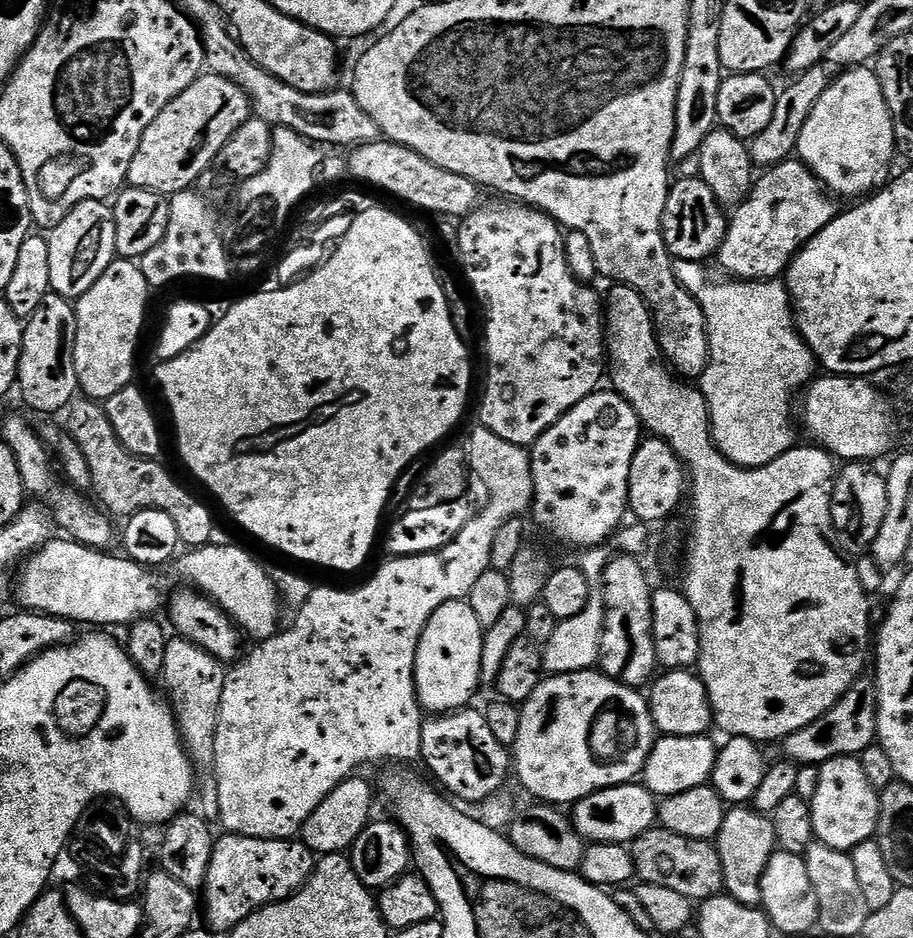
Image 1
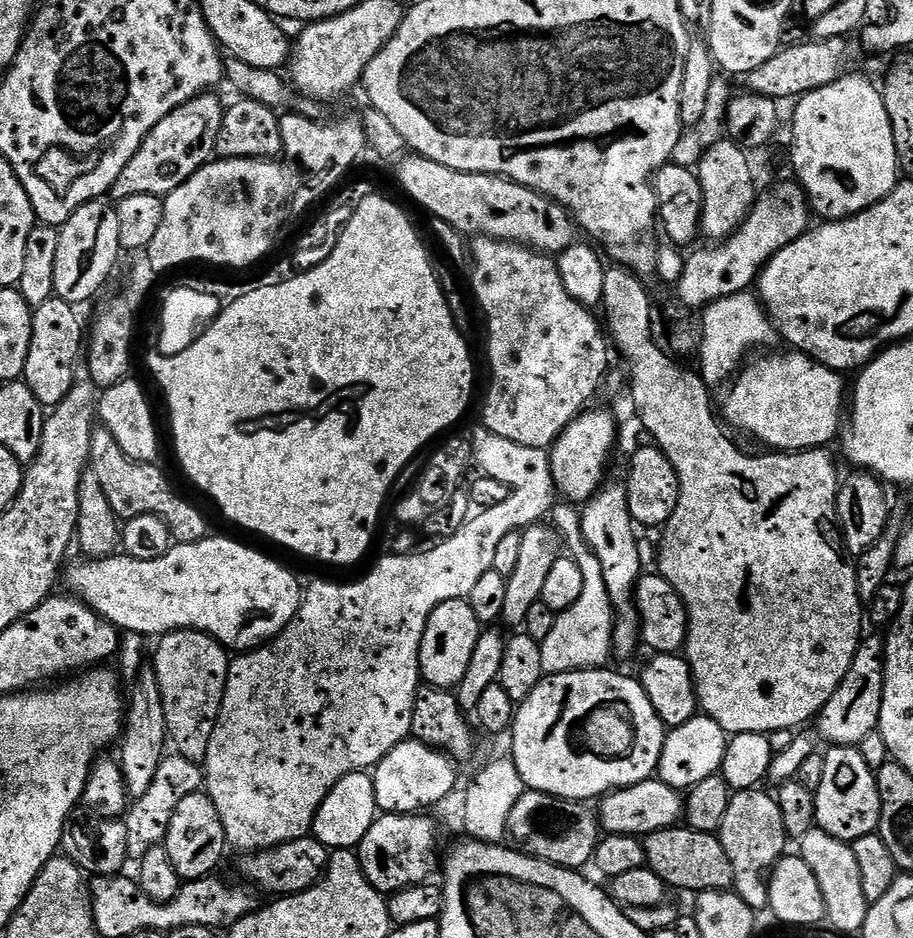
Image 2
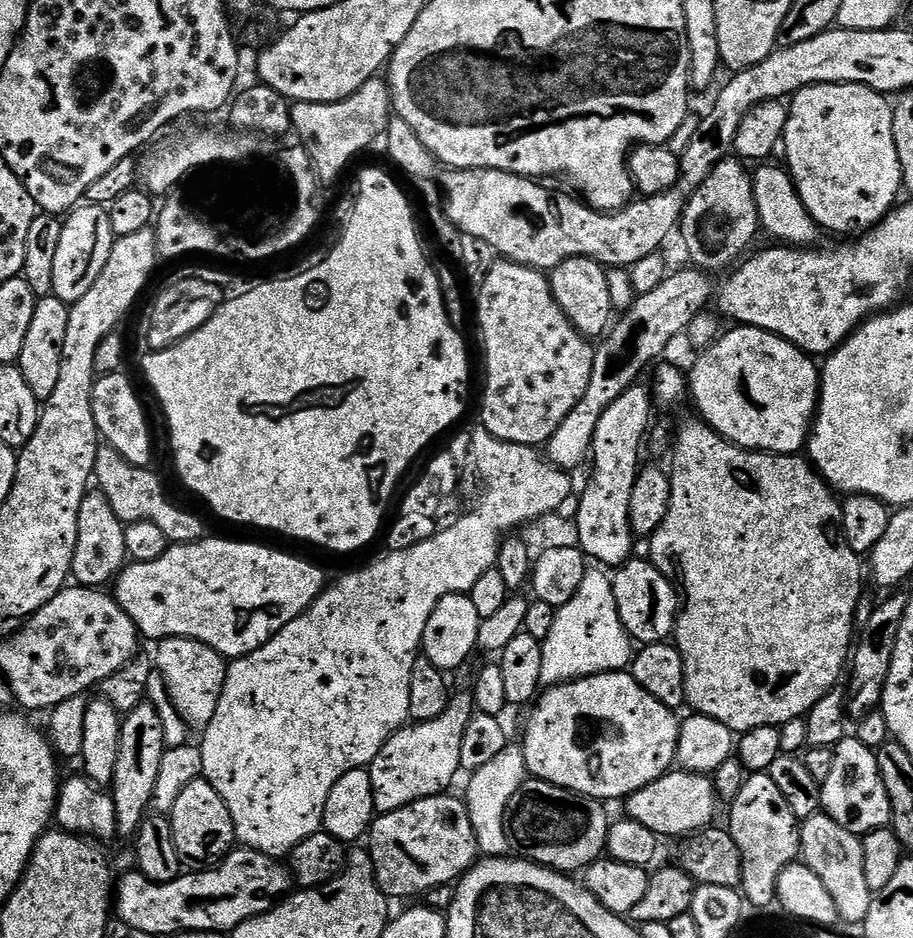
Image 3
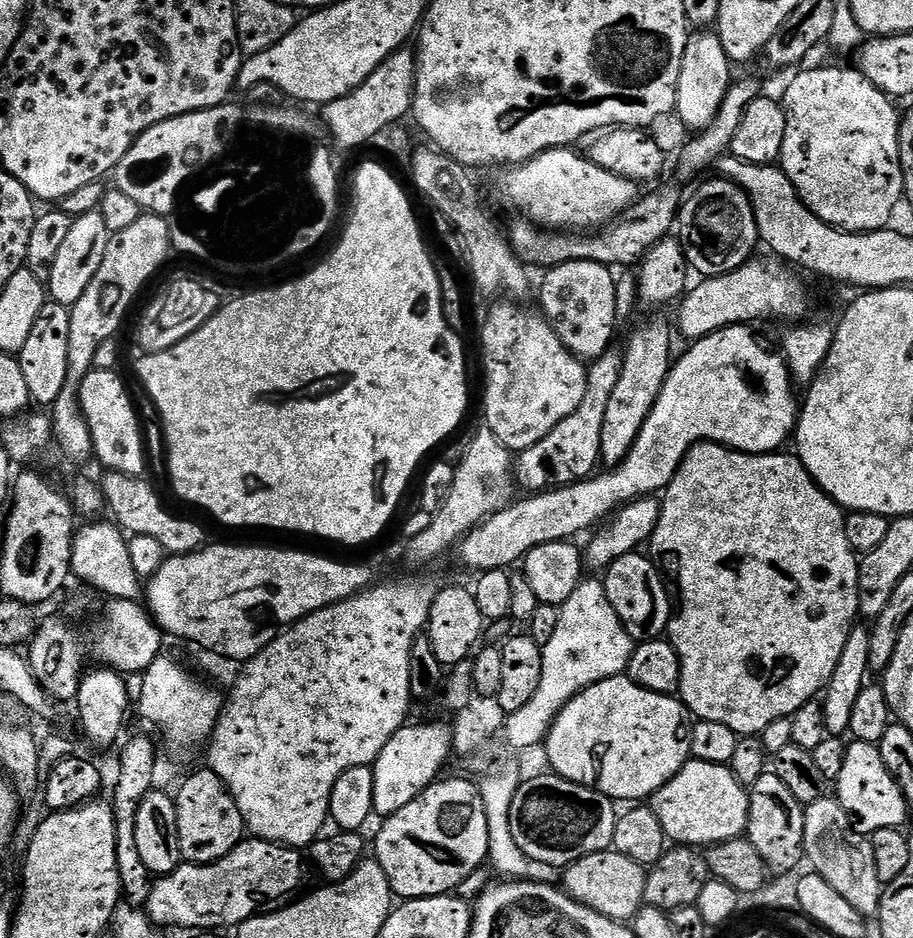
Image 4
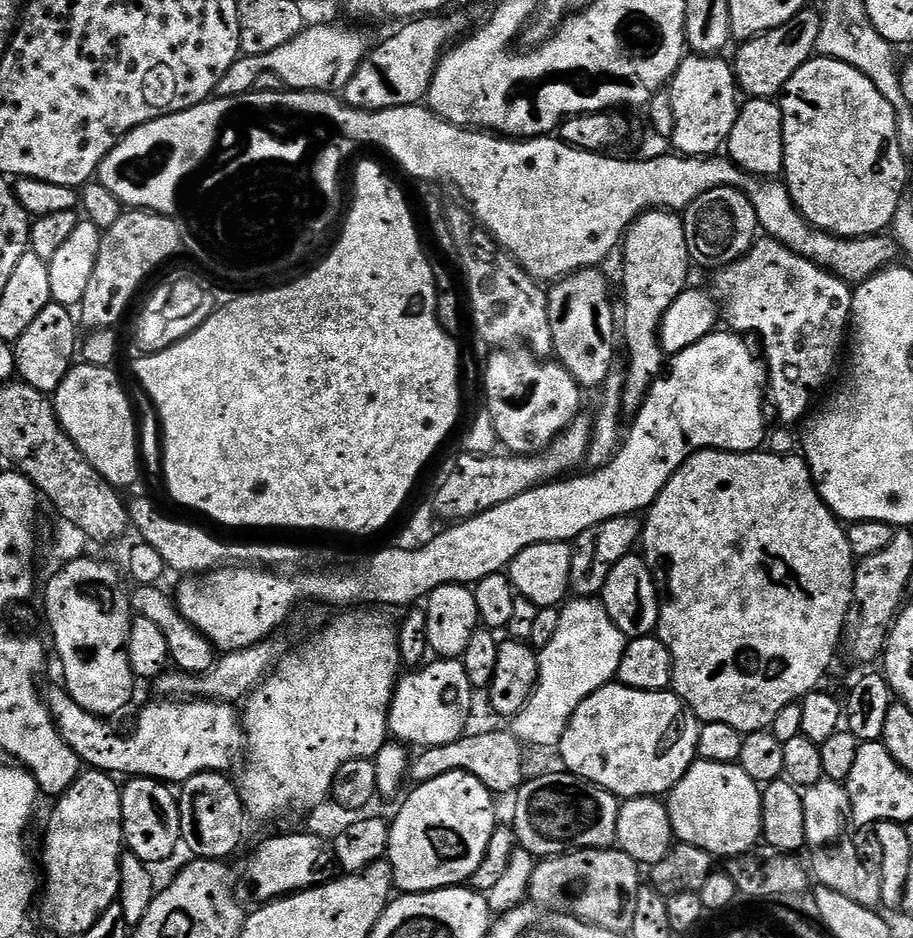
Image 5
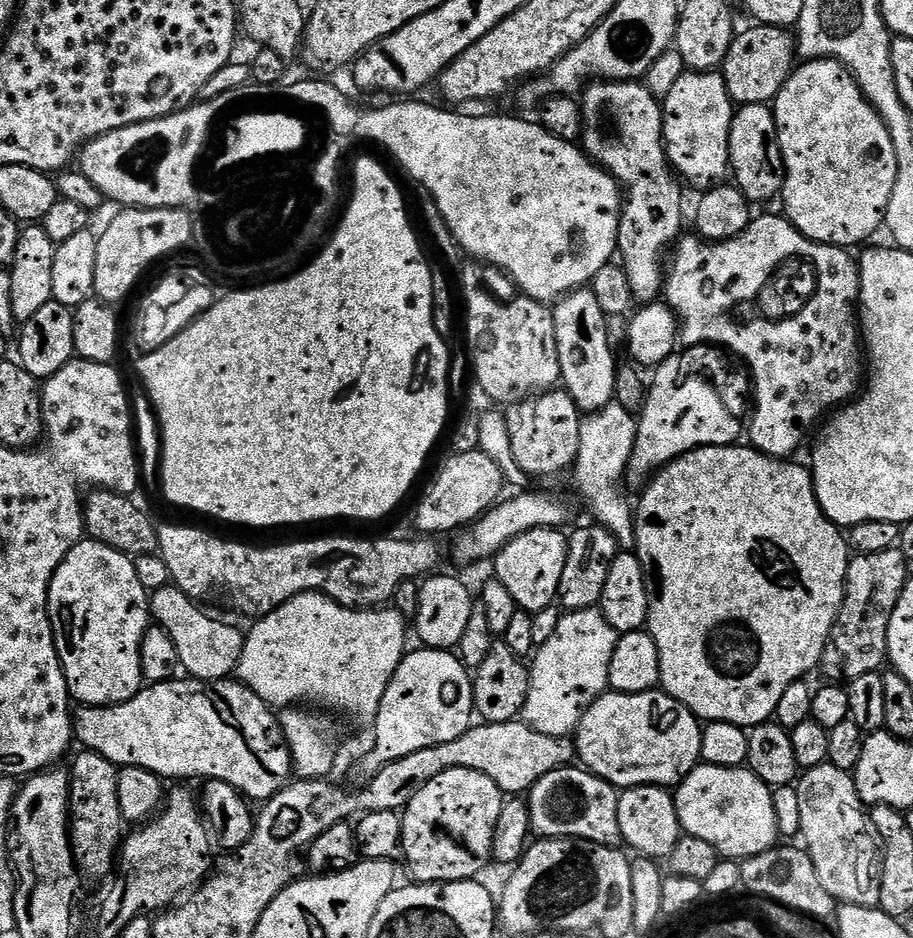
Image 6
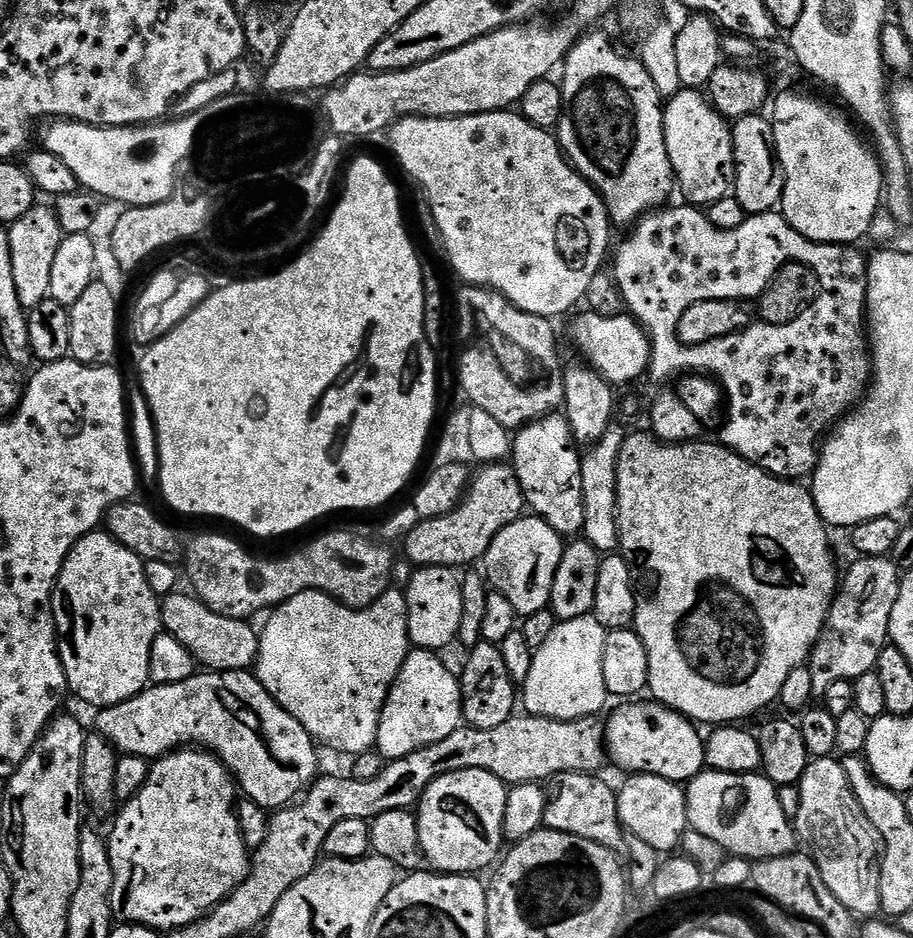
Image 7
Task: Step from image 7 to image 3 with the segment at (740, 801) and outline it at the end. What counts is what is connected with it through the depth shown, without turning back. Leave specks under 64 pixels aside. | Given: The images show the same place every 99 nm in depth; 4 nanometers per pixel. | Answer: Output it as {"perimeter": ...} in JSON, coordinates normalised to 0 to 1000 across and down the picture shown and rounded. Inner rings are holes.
{"perimeter":[[[737,821],[731,823],[725,829],[712,834],[712,838],[699,842],[693,849],[687,850],[687,857],[687,873],[703,876],[703,881],[716,885],[720,891],[752,893],[759,887],[770,887],[783,875],[780,873],[784,870],[786,850],[784,837],[775,827],[766,827],[762,823]]]}

